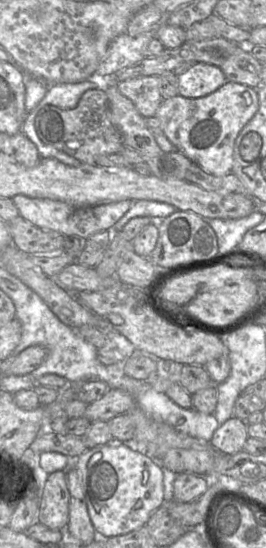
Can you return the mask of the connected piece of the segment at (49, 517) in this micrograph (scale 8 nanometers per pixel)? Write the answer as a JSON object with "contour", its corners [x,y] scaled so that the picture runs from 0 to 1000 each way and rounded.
{"contour":[[[244,859],[169,869],[150,905],[147,953],[199,967],[252,960],[263,901]]]}

